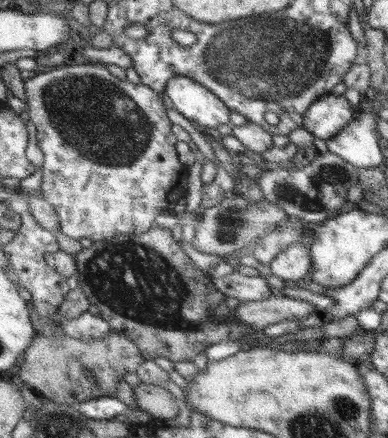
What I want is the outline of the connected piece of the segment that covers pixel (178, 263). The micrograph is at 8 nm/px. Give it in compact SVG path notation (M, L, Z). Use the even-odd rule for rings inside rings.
M153 226L149 231L140 234L126 234L124 236L115 236L106 240L93 242L91 247L82 248L77 254L72 254L74 258L77 258L77 276L79 288L84 292L86 298L92 305L98 307L98 315L108 322L112 330L116 332L122 332L126 334L126 337L130 338L138 349L140 353L144 356L144 359L153 360L154 357L166 357L166 359L171 359L174 361L193 361L194 357L198 353L205 351L207 347L213 345L214 343L220 343L221 341L236 341L240 339L242 341L242 349L249 349L253 347L268 346L271 337L256 337L252 339L252 333L257 329L254 326L250 326L244 322L240 322L234 314L234 309L228 308L226 302L224 301L224 295L220 293L214 284L212 284L211 276L205 271L198 269L197 265L190 260L190 257L182 251L181 243L178 240L178 235L176 232L172 232L169 229L161 229L158 226Z

